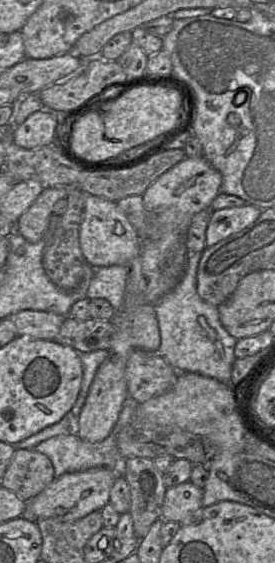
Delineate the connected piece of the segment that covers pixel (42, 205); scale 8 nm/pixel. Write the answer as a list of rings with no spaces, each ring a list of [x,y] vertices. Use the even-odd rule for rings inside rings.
[[[46,188],[16,222],[16,230],[30,243],[39,242],[48,229],[55,203],[67,198],[69,188]]]

